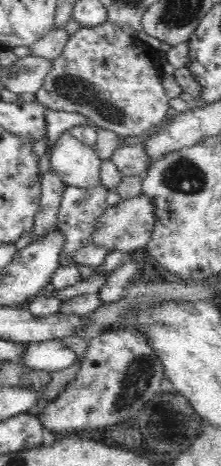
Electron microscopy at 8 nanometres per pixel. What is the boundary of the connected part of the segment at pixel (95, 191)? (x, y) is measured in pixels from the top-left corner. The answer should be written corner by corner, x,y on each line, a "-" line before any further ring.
61,181
61,198
58,204
55,230
63,235
63,250
59,254
59,267
77,266
76,255
90,243
100,226
100,219
108,208
107,194
109,189
100,182
89,186
71,186

